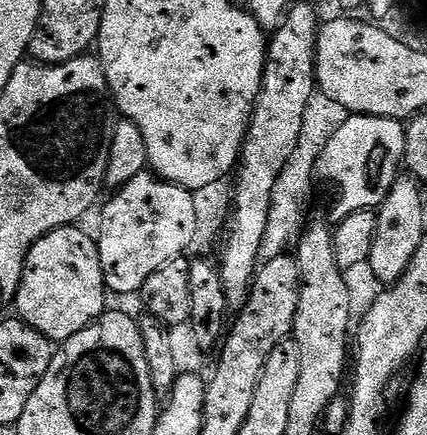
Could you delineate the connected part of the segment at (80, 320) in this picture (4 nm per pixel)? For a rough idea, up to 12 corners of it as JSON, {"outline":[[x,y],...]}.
{"outline":[[57,228],[32,246],[20,319],[52,342],[108,308],[97,239]]}

